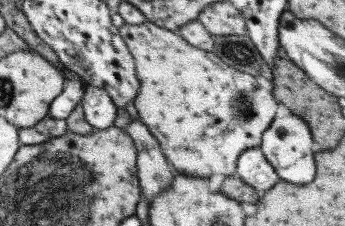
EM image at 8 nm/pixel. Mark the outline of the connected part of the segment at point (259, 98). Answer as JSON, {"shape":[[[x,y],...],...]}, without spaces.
{"shape":[[[149,19],[139,25],[123,24],[119,33],[135,60],[139,91],[134,105],[140,120],[159,141],[163,155],[177,173],[209,178],[219,174],[235,175],[239,154],[261,145],[263,132],[273,123],[279,101],[272,91],[260,87],[255,76],[225,65],[213,51],[189,45],[177,31],[163,29]]]}

